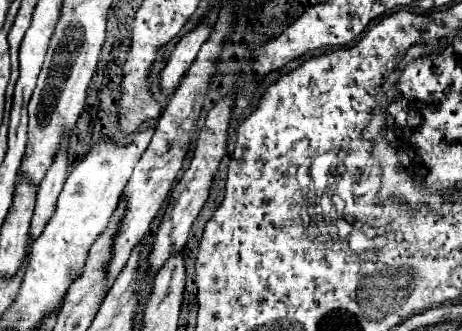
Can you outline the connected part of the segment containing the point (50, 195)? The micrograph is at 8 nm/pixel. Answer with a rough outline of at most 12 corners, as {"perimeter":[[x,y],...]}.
{"perimeter":[[68,138],[36,194],[30,234],[36,240],[56,210],[68,174]]}

